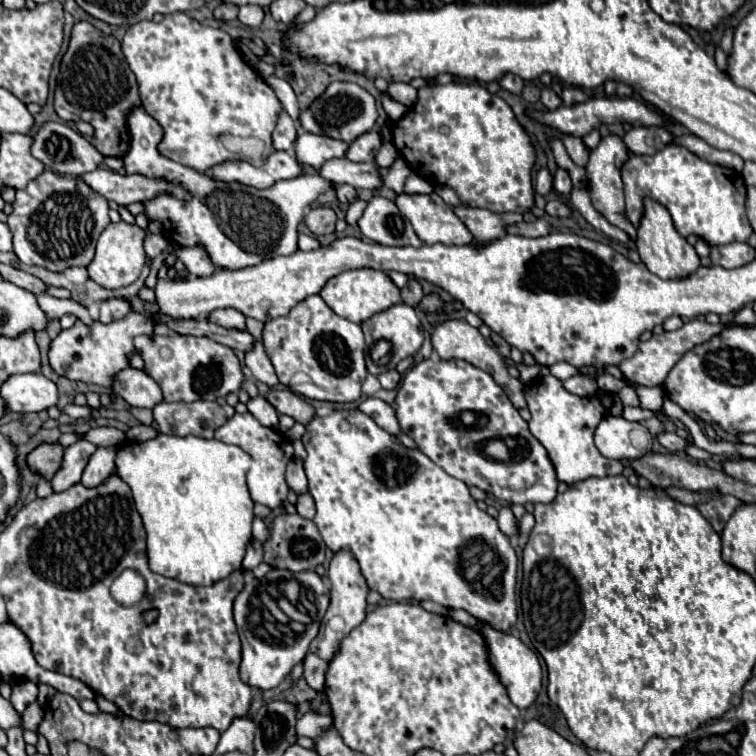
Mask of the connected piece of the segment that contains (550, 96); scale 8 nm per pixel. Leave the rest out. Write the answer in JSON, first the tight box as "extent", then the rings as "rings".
{"extent":[540,87,562,111],"rings":[[[544,87],[544,89],[542,89],[542,97],[540,97],[540,101],[542,101],[544,107],[550,109],[550,111],[562,105],[562,99],[560,99],[560,97],[550,89],[550,87]]]}

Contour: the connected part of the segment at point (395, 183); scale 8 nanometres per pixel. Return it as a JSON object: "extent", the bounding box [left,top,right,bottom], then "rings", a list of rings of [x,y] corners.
{"extent":[384,157,410,193],"rings":[[[398,157],[392,167],[390,167],[390,173],[384,177],[384,185],[396,193],[400,193],[404,189],[404,181],[406,177],[410,175],[410,167],[406,165],[406,161],[402,157]]]}

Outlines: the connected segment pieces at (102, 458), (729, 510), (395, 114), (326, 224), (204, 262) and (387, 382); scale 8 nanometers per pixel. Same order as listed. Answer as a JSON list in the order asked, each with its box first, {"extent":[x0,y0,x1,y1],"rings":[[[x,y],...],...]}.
[{"extent":[80,447,116,487],"rings":[[[98,447],[92,459],[88,461],[80,483],[84,487],[98,487],[100,483],[104,483],[114,473],[114,457],[116,457],[114,447]]]},{"extent":[698,495,744,533],"rings":[[[722,495],[718,499],[708,499],[706,503],[698,505],[698,511],[704,515],[704,519],[708,519],[708,523],[712,525],[712,529],[716,533],[722,533],[728,519],[732,517],[732,513],[742,507],[744,503],[732,495]]]},{"extent":[382,93,406,121],"rings":[[[382,93],[382,103],[384,103],[384,109],[386,109],[386,113],[388,113],[388,117],[390,117],[392,121],[398,121],[398,119],[406,113],[406,107],[400,105],[398,101],[390,99],[386,93]]]},{"extent":[304,207,336,235],"rings":[[[316,207],[316,209],[310,209],[310,211],[308,211],[304,223],[306,223],[306,227],[308,227],[314,235],[334,233],[336,213],[334,213],[330,207]]]},{"extent":[178,247,214,277],"rings":[[[186,247],[178,251],[178,259],[184,263],[184,267],[190,271],[194,277],[210,277],[214,273],[212,261],[208,259],[206,251],[202,247]]]},{"extent":[378,371,402,389],"rings":[[[386,371],[386,373],[378,375],[378,379],[380,379],[380,383],[382,383],[384,389],[396,389],[400,385],[402,375],[398,371]]]}]

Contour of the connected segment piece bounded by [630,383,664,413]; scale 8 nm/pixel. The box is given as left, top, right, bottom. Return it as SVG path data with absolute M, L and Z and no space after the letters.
M630 383L630 387L638 393L640 399L640 407L642 409L650 409L650 411L658 411L662 407L662 399L664 399L664 387L642 387L638 383Z

